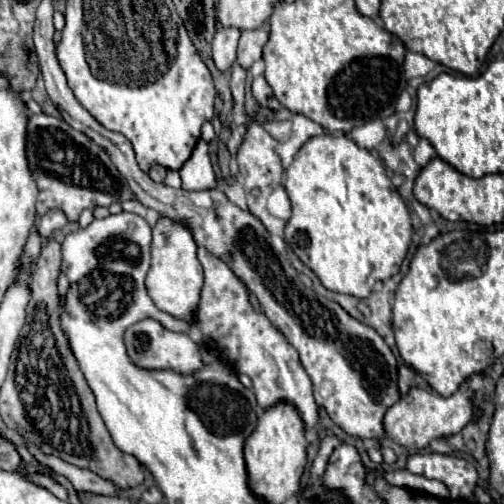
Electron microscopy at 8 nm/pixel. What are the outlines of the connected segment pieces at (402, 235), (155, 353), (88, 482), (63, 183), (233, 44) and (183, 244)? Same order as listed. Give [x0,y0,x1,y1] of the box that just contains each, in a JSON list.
[[284,135,412,299],[124,317,204,375],[26,443,120,495],[26,113,134,221],[212,27,240,73],[146,217,202,321]]

